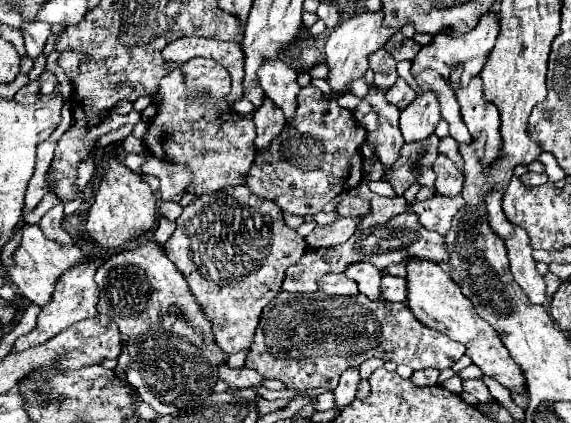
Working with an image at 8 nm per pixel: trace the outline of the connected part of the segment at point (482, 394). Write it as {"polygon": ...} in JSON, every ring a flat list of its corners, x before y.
{"polygon":[[463,380,463,390,469,392,469,394,473,394,479,400,479,404,491,400,491,394,489,394,487,386,481,380]]}

